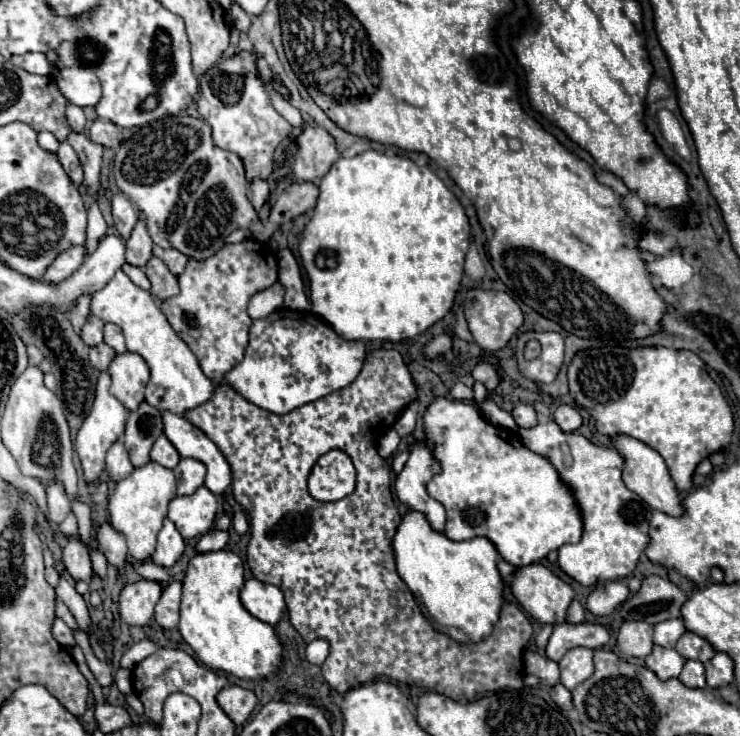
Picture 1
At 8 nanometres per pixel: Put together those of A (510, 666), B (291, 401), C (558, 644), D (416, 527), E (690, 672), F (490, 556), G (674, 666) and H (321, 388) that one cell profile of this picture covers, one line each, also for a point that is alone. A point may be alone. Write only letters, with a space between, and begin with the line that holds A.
A
B H
C
D F
E
G

